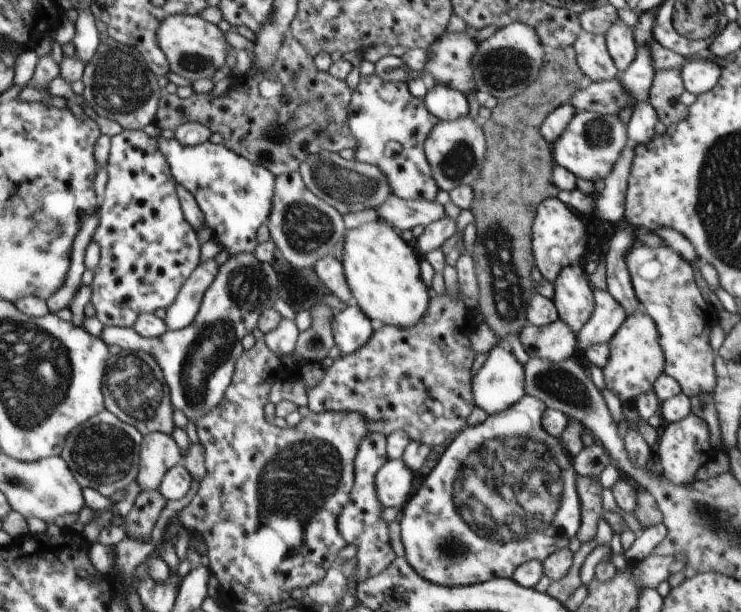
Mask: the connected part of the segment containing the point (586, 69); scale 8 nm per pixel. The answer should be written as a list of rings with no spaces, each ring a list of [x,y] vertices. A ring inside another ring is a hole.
[[[582,32],[574,41],[577,66],[590,80],[607,81],[620,74],[607,49],[604,35]]]

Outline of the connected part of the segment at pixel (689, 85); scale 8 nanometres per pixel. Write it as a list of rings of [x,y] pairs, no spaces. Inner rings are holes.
[[[699,57],[698,60],[688,61],[682,68],[685,90],[692,94],[703,95],[712,90],[720,80],[721,67],[715,62]]]

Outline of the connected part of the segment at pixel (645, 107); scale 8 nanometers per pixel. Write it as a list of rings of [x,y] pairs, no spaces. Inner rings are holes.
[[[638,101],[627,123],[627,135],[630,142],[646,143],[655,135],[654,126],[658,122],[658,113],[649,101]]]

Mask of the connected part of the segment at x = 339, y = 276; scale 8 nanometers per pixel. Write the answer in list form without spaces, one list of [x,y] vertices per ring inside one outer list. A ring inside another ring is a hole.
[[[328,255],[321,258],[313,266],[316,274],[322,280],[322,284],[334,294],[338,300],[348,304],[353,303],[350,287],[348,286],[342,263],[335,256]]]

